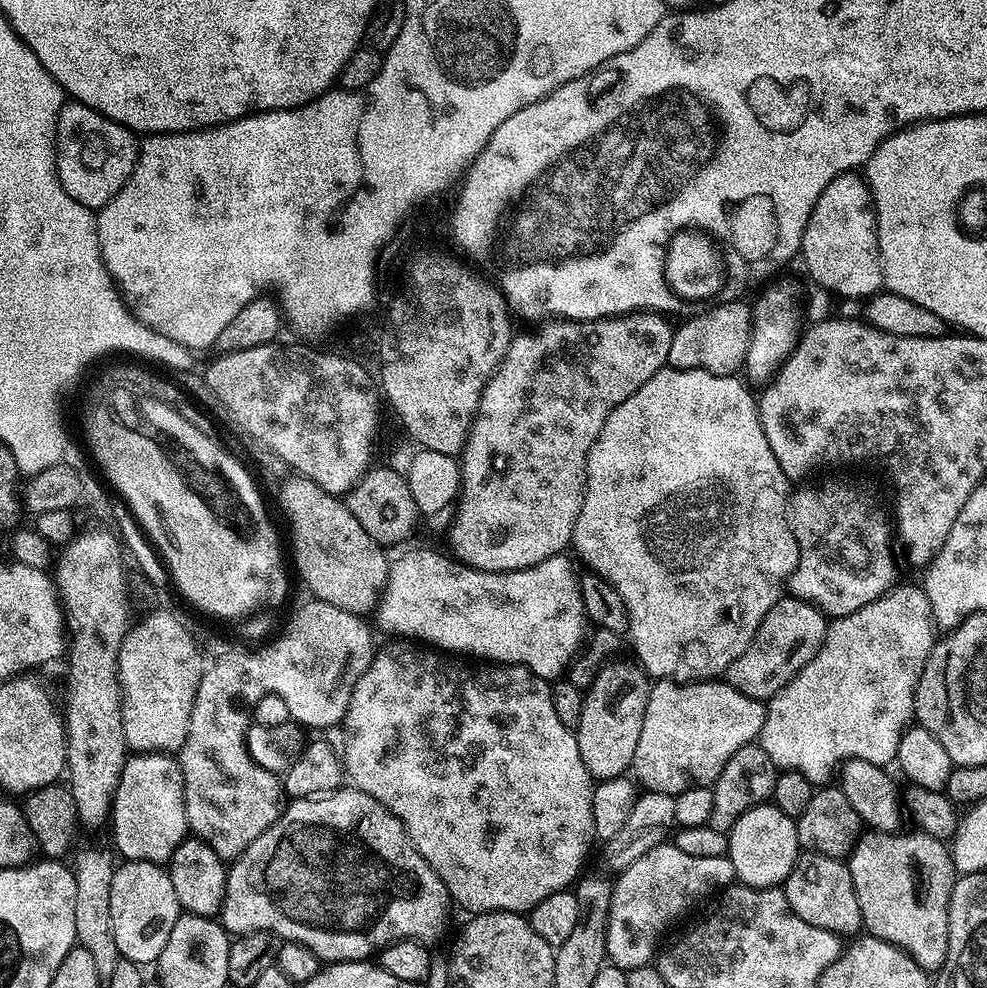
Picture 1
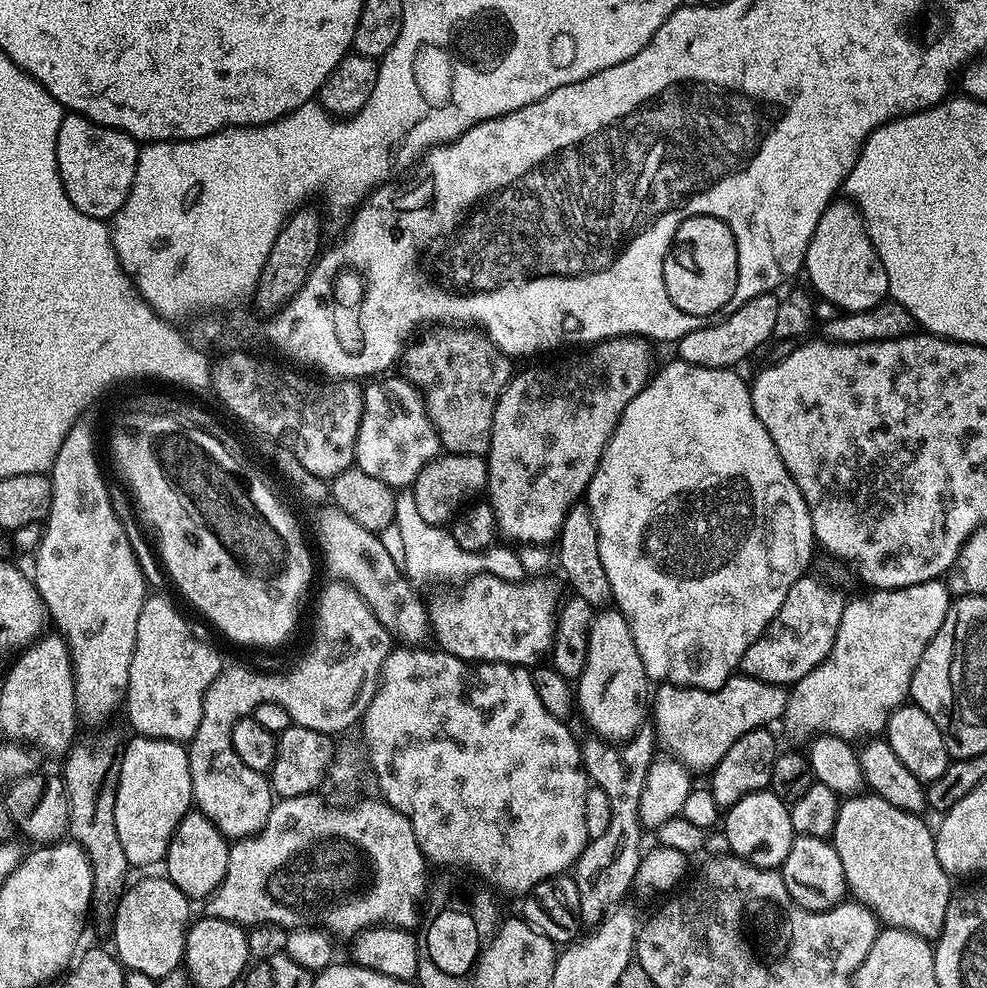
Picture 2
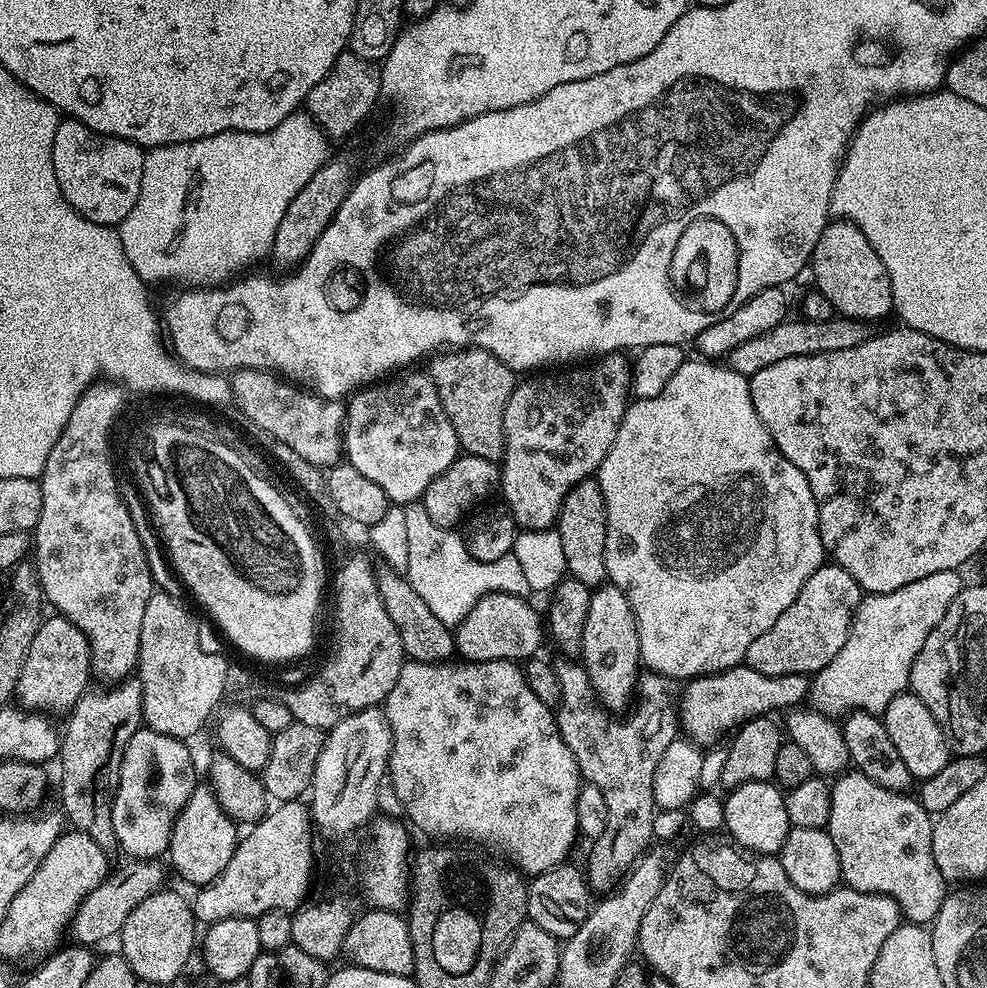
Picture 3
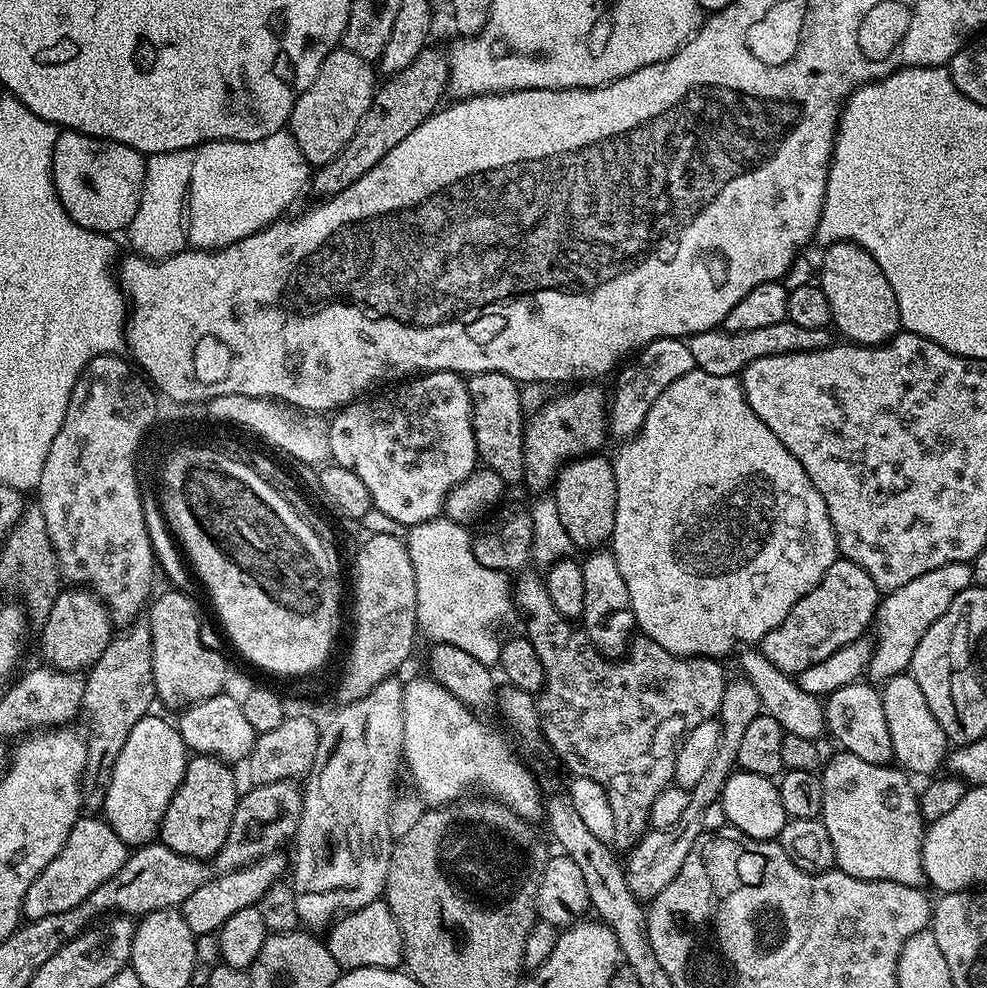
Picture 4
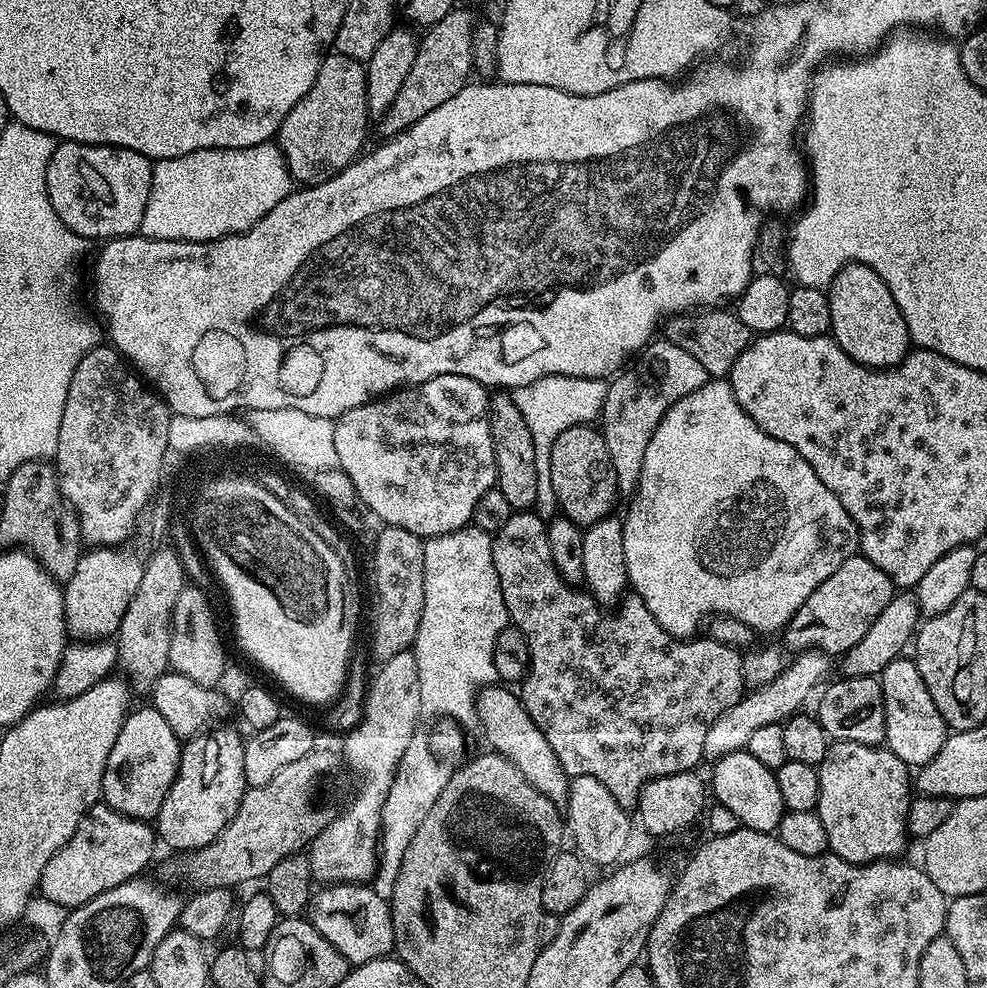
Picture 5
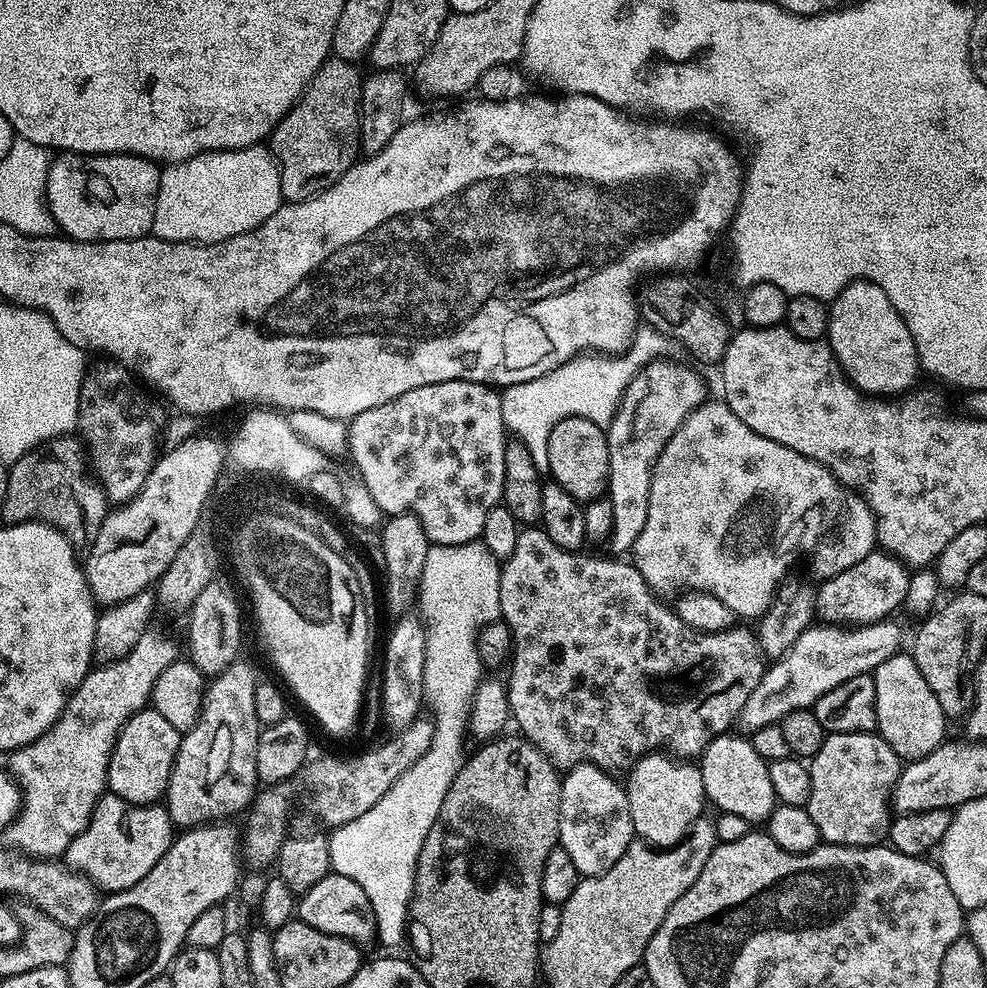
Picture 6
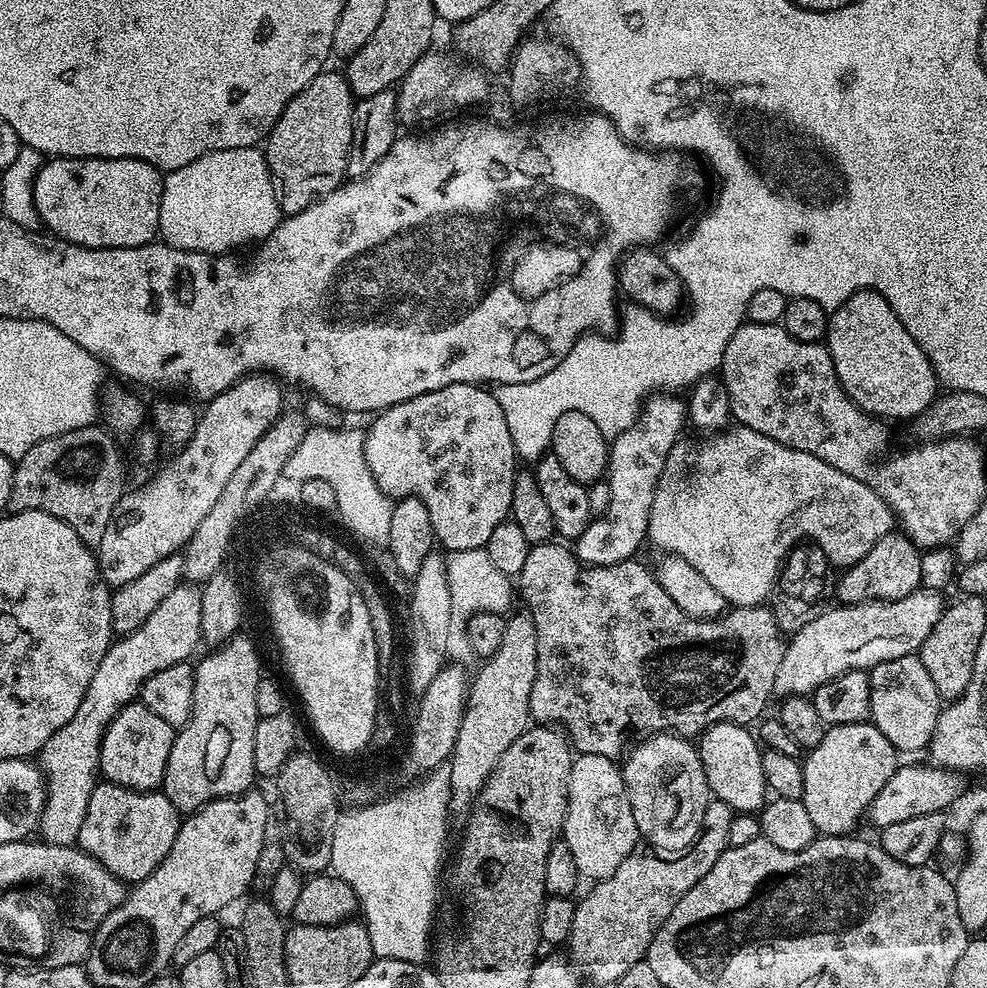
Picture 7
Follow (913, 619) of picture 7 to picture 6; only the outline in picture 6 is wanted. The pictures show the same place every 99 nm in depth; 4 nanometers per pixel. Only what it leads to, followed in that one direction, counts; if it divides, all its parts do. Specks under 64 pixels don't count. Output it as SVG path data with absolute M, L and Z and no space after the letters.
M881 622L878 624L866 624L863 626L811 626L805 630L798 642L790 646L786 655L781 656L771 666L765 667L764 677L754 686L754 694L746 698L746 706L740 711L739 727L744 727L745 733L757 732L762 726L779 724L786 714L794 710L812 708L826 690L834 690L842 682L846 682L855 676L867 676L876 671L876 667L886 658L897 655L900 648L900 628L892 622Z

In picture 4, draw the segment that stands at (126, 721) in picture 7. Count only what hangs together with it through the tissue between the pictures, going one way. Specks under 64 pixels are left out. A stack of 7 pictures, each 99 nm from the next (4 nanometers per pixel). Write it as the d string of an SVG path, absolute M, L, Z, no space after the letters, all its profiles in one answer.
M156 715L144 716L134 730L130 730L130 738L126 738L126 746L122 746L118 762L114 762L104 795L103 819L107 820L114 834L118 834L118 838L129 846L151 844L159 837L166 806L170 806L170 798L174 798L190 759L175 723Z

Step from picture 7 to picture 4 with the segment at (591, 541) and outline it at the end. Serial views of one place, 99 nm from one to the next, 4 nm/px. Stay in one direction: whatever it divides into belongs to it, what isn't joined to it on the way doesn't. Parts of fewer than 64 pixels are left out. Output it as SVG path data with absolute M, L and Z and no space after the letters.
M656 339L647 344L632 358L634 359L618 376L614 386L614 396L609 401L609 433L618 440L631 439L640 431L642 422L659 394L684 374L695 369L687 341Z

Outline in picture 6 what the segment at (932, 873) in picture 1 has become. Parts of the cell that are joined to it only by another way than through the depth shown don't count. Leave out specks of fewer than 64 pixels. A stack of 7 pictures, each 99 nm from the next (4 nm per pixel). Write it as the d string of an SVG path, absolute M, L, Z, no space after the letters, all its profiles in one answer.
M830 732L825 735L824 741L822 742L822 750L818 750L818 754L816 756L811 757L810 767L808 769L808 773L810 774L810 802L808 803L808 813L810 814L810 818L814 818L814 826L818 826L818 830L820 831L821 841L825 844L849 844L851 848L871 848L873 846L879 845L881 841L887 837L888 834L888 825L892 823L894 819L893 809L890 807L892 802L892 791L894 790L894 786L896 785L896 780L900 777L900 769L902 767L902 761L899 756L894 754L894 750L890 750L890 746L879 736L876 732Z

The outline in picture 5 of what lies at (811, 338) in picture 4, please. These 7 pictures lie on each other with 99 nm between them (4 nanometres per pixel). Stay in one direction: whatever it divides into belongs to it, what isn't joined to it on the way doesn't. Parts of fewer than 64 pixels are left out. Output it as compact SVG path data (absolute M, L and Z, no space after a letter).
M723 307L701 308L691 312L677 312L669 316L662 324L663 339L674 343L679 349L686 350L696 361L703 365L709 377L724 378L729 375L742 350L750 346L754 334L744 325L742 318L736 316L735 311L723 312Z

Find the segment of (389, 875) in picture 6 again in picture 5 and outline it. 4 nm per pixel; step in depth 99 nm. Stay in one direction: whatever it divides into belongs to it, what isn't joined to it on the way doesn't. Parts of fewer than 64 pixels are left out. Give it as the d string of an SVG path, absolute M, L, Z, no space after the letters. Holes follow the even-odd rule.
M475 526L424 540L424 609L416 640L410 649L418 662L418 694L425 713L437 712L438 717L447 718L464 730L477 727L477 692L497 683L494 642L510 624L498 570L494 570L492 542L489 533ZM413 742L406 754L402 754L394 782L386 794L384 809L380 811L380 843L374 877L374 887L379 896L391 897L400 863L406 854L406 846L410 846L410 838L414 838L414 832L418 830L418 826L422 826L422 818L430 814L430 806L438 802L438 794L442 794L446 786L450 768L442 763L441 757L427 743Z

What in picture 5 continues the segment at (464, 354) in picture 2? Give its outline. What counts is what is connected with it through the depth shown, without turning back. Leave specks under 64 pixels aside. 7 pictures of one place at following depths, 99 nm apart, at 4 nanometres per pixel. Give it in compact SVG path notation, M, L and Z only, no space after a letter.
M496 390L491 393L488 402L488 425L492 431L496 459L495 487L500 489L513 510L531 509L538 496L538 470L534 467L534 438L530 434L530 426L526 426L526 418L522 418L522 410L518 410L515 399L507 391Z

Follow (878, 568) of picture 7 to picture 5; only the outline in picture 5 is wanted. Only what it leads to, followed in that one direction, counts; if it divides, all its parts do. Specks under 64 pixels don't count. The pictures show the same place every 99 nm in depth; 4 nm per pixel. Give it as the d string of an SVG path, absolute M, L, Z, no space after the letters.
M859 554L846 558L846 562L842 562L842 566L838 566L838 570L834 570L834 574L830 574L830 578L826 578L826 582L822 582L822 586L796 609L792 621L783 629L783 643L796 654L809 650L825 654L846 653L862 642L866 630L874 626L874 618L886 610L893 595L892 580L882 574L874 562Z

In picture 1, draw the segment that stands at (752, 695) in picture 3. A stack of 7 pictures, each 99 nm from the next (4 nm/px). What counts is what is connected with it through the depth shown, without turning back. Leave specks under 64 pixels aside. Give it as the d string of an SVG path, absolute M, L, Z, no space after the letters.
M657 679L648 689L648 701L646 702L646 718L642 718L642 734L638 737L638 747L634 749L634 758L632 759L631 775L635 783L641 789L649 792L661 792L667 796L676 796L682 790L691 788L712 788L716 783L718 774L726 770L726 762L739 748L753 743L759 737L762 726L764 725L764 715L766 713L766 704L763 700L755 700L730 686L726 682L677 682L674 680Z

